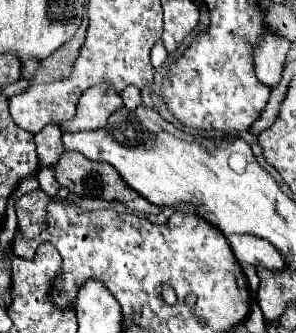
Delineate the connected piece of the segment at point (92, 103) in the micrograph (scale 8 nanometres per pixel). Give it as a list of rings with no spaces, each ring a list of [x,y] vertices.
[[[92,86],[88,88],[80,100],[76,116],[62,122],[62,132],[80,132],[80,130],[98,130],[106,126],[106,120],[112,112],[116,112],[122,106],[120,94],[108,86]]]

